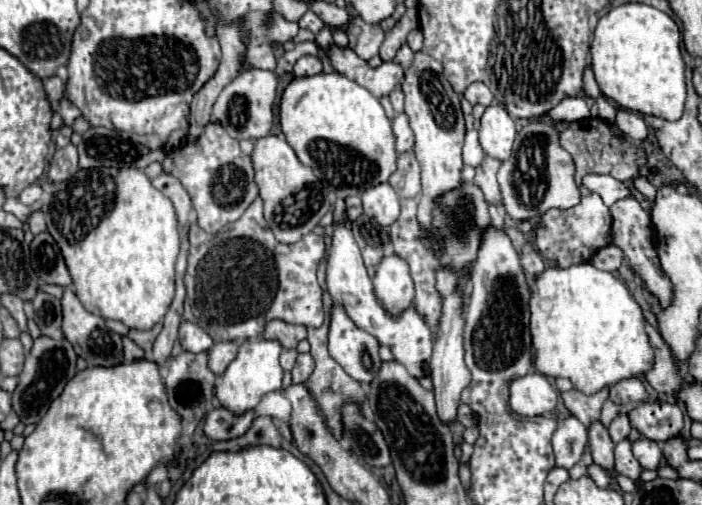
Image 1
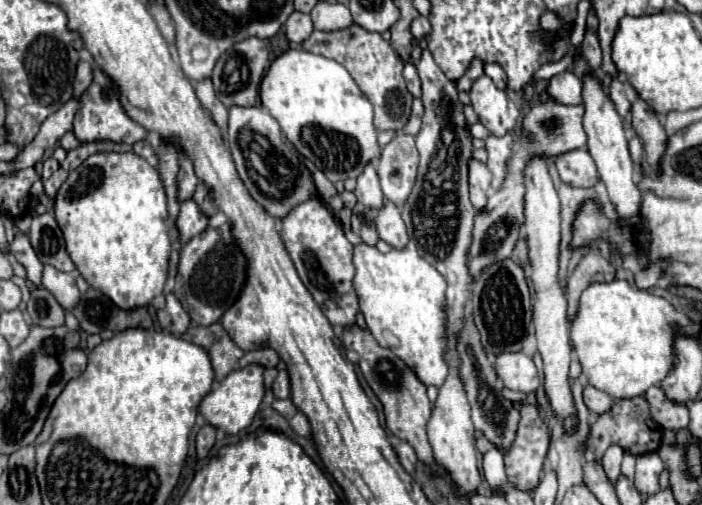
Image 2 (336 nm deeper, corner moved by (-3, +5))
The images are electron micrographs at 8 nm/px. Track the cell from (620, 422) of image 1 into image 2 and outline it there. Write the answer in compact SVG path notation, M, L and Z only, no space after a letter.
M610 445L608 451L604 453L604 459L602 459L602 467L604 467L604 473L608 477L610 483L614 483L618 477L620 477L620 463L622 463L622 447L618 445Z

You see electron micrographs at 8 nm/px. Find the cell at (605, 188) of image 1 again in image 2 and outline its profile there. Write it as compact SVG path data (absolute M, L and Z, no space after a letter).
M572 149L554 159L560 179L572 187L592 187L598 181L598 171L590 153L582 149Z

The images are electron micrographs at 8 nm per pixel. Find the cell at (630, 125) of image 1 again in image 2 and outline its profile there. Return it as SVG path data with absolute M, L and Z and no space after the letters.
M616 77L612 79L612 85L610 85L610 97L612 97L614 105L616 105L616 111L624 117L624 115L630 111L630 101L628 101L628 97L626 97L626 93L624 93L622 83L620 83Z

